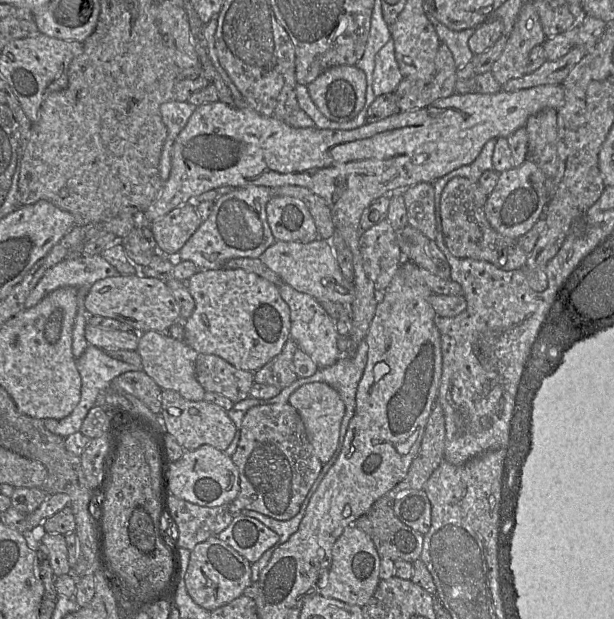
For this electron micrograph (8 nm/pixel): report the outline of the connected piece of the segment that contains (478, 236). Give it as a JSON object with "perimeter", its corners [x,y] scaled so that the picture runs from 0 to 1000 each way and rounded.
{"perimeter":[[[739,286],[725,299],[717,320],[723,391],[744,417],[795,422],[824,438],[849,435],[858,423],[860,410],[842,386],[822,383],[801,368],[788,341],[793,320],[780,294],[757,286]]]}

